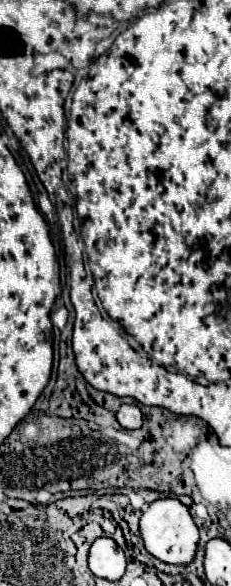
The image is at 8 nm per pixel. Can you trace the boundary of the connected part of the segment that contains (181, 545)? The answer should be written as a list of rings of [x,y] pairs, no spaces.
[[[165,497],[165,499],[157,499],[157,501],[149,503],[147,509],[141,513],[139,529],[141,529],[141,537],[145,541],[145,549],[159,561],[165,561],[171,565],[187,565],[193,561],[195,551],[197,551],[199,531],[197,531],[197,525],[195,525],[189,509],[179,499]]]

